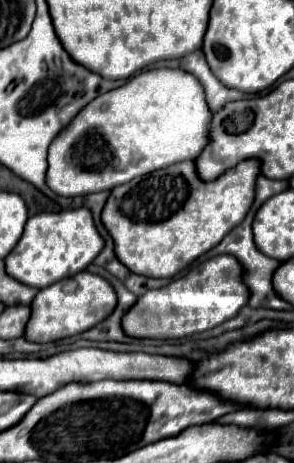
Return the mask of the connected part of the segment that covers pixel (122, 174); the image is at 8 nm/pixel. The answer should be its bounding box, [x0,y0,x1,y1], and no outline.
[45,69,211,197]

